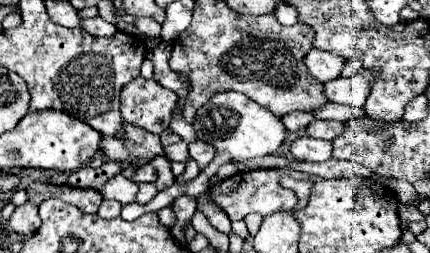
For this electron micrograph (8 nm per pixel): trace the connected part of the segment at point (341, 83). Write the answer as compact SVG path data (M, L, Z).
M361 68L355 78L333 78L325 82L325 96L329 102L337 104L349 104L349 106L363 106L369 92L371 84L375 82L373 70L371 68Z

